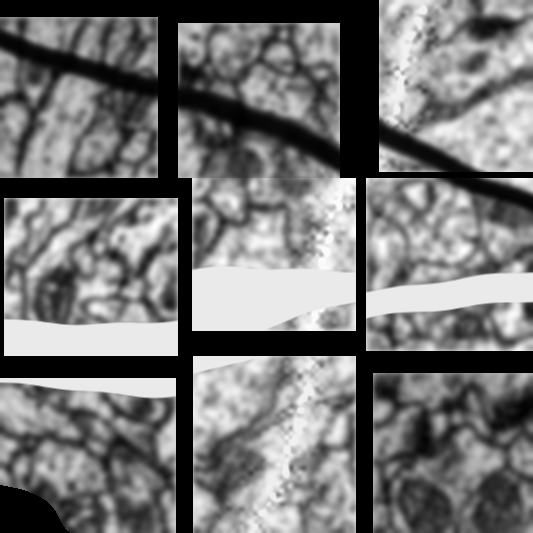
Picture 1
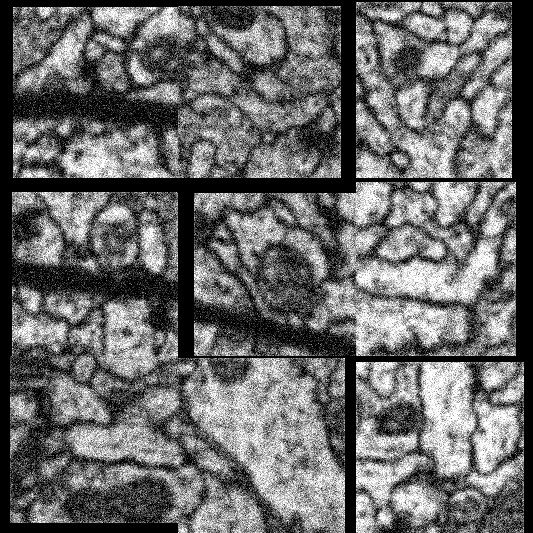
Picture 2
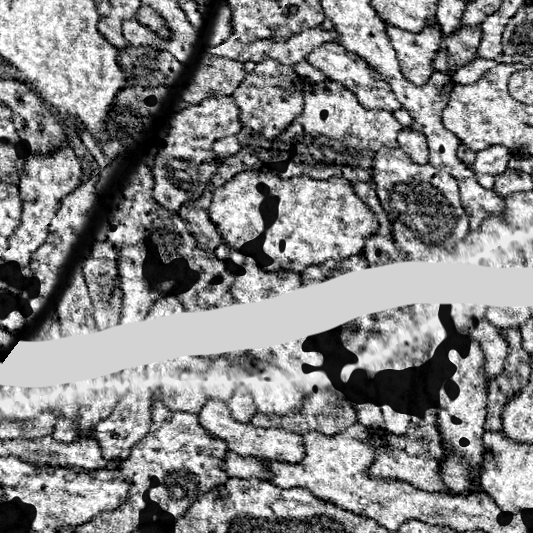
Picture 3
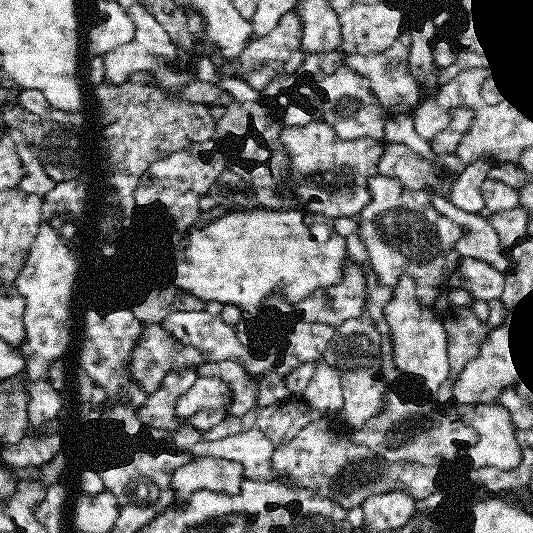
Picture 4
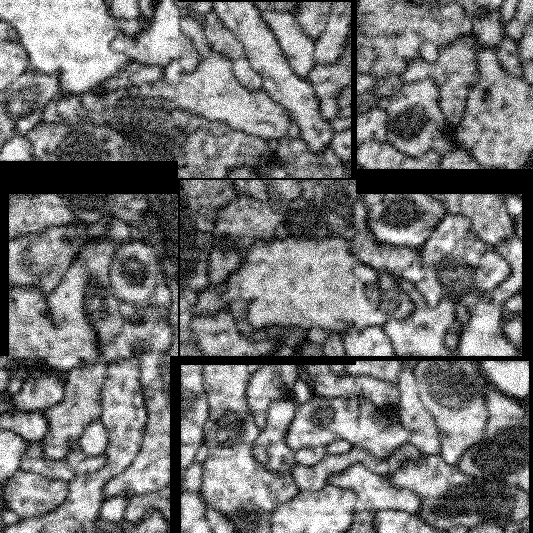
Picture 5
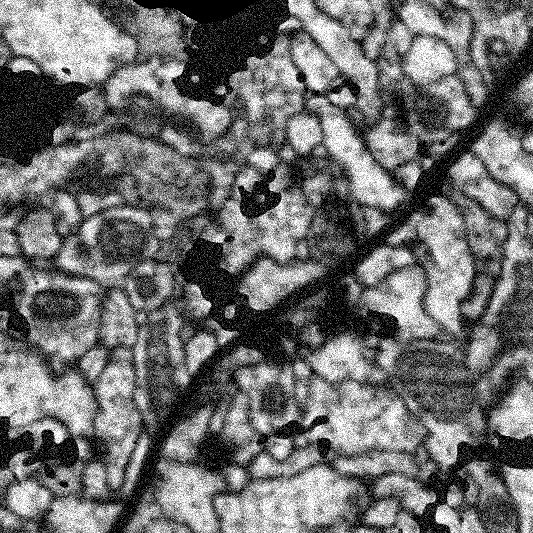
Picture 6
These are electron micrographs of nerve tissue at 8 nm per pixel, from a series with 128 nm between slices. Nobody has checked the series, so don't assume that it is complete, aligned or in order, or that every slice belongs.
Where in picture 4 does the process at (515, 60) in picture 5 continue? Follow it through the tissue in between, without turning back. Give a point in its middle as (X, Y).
(444, 52)

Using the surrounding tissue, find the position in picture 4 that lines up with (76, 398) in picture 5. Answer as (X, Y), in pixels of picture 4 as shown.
(30, 378)

